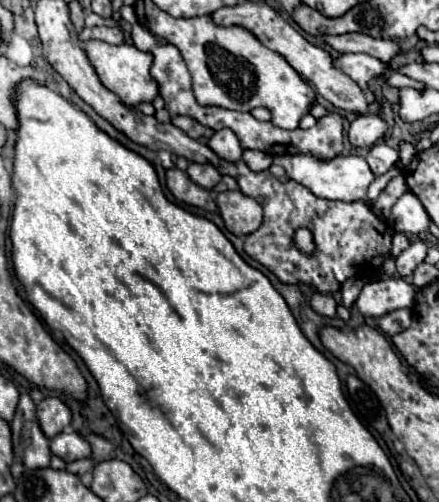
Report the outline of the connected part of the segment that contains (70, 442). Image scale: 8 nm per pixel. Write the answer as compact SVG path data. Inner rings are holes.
M58 433L50 439L50 449L54 455L62 457L66 463L90 457L90 443L78 433Z

